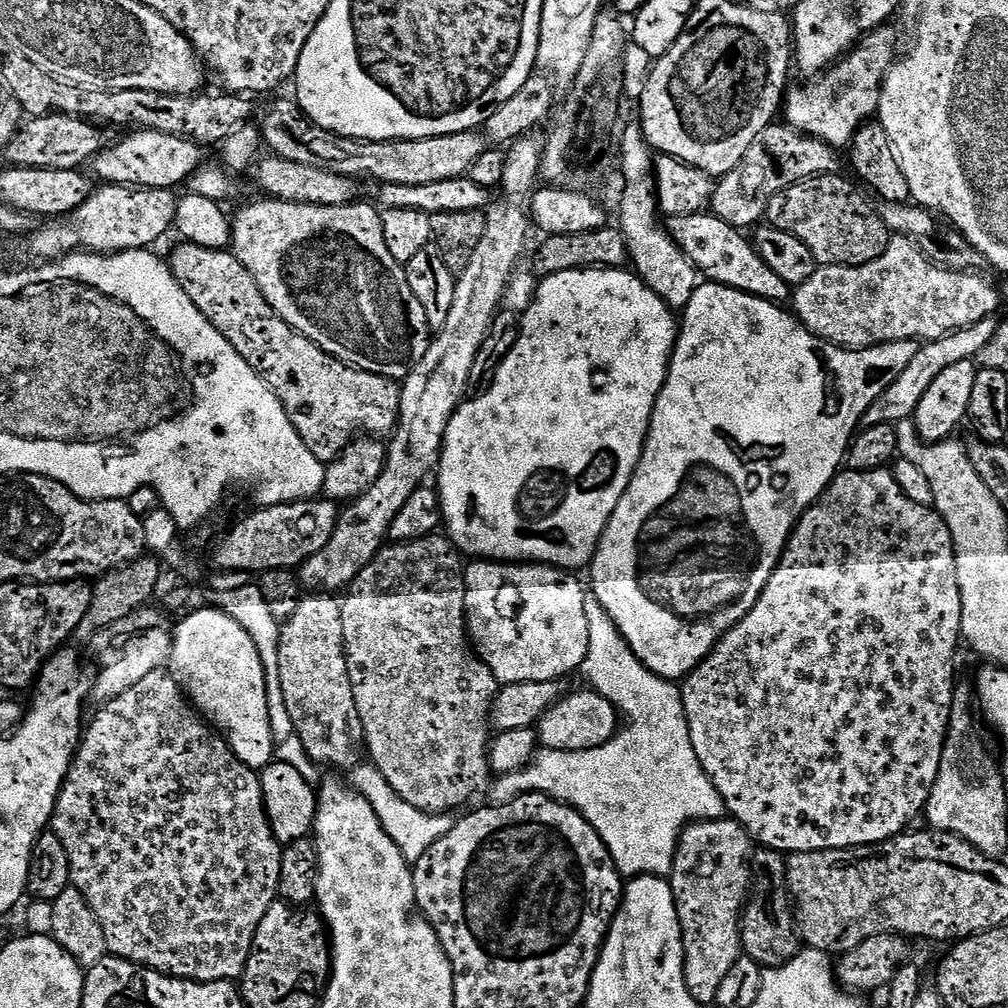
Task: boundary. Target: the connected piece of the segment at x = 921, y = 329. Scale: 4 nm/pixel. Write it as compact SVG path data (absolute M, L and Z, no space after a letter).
M893 235L888 241L888 249L878 258L874 258L874 262L866 262L865 264L850 266L849 268L841 264L826 264L817 267L816 273L811 278L806 282L795 285L794 291L790 296L791 311L796 319L801 320L815 336L821 336L832 344L839 344L841 348L873 348L875 344L885 344L895 340L914 340L917 342L937 340L946 334L962 330L966 326L974 326L974 322L982 322L982 318L997 315L998 310L996 310L996 307L1000 304L1000 292L986 277L980 276L984 274L976 270L961 270L951 266L943 268L942 265L928 260L928 256L924 251L925 249L921 245L917 244L914 240L908 239L907 236Z

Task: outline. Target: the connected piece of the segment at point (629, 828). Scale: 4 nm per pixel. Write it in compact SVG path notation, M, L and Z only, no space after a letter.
M591 594L586 595L586 622L590 638L582 673L592 683L589 685L616 707L623 723L625 720L628 725L625 728L623 725L610 742L594 750L541 751L528 767L501 775L495 781L490 796L496 802L507 802L526 792L541 792L544 796L553 796L555 800L578 809L590 822L590 826L598 830L621 877L668 878L672 874L680 833L693 822L721 819L726 812L724 799L710 782L706 770L702 770L698 754L694 754L694 746L690 742L690 726L686 722L686 714L680 701L680 688L673 681L663 680L658 674L651 672L639 660L634 650L630 650L626 638L620 633L610 614L606 614L602 602L598 602L598 598Z

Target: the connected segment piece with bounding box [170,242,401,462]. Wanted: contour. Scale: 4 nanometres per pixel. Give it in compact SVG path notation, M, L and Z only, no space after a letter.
M180 242L172 252L170 267L176 280L184 285L190 302L198 306L201 314L228 339L230 346L234 346L234 350L242 354L244 361L271 386L272 393L282 402L290 422L298 430L302 442L306 442L314 458L325 462L335 460L342 449L360 433L384 438L396 431L396 423L400 417L401 385L385 376L343 364L341 360L326 354L326 350L310 342L310 338L295 332L272 309L270 302L266 302L250 270L246 270L246 266L242 266L242 262L238 262L231 251Z

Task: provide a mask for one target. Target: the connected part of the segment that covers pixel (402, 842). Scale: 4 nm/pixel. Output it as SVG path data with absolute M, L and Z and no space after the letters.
M371 762L357 764L355 768L351 769L350 776L352 776L351 787L355 788L357 792L361 792L366 798L366 802L370 802L370 806L374 806L374 814L378 814L378 822L382 822L382 826L386 830L386 834L390 834L394 846L398 846L398 850L402 850L402 854L409 862L422 858L422 854L426 854L426 850L430 850L430 846L434 846L434 842L438 842L438 838L442 838L453 826L453 821L447 815L423 812L410 806L410 802L403 800L392 789L390 782L386 782L386 778L382 778L376 765Z

